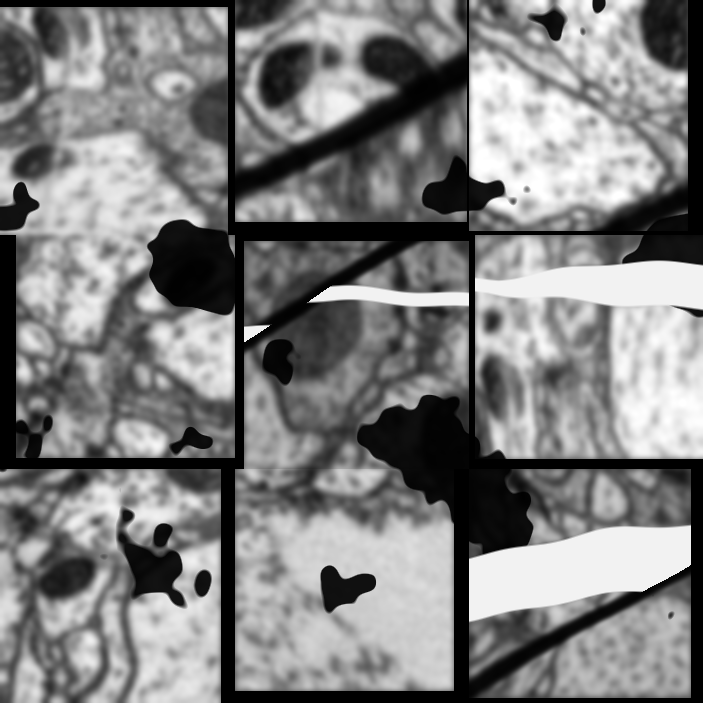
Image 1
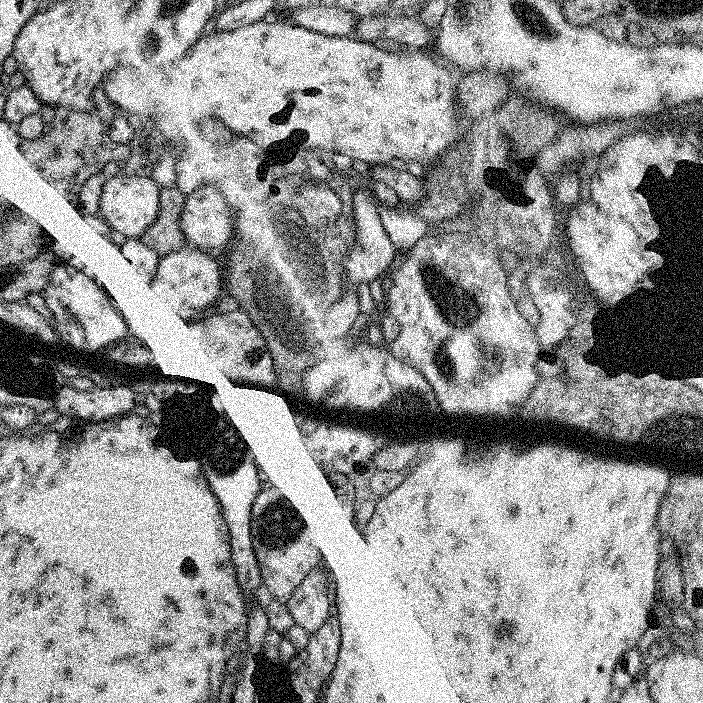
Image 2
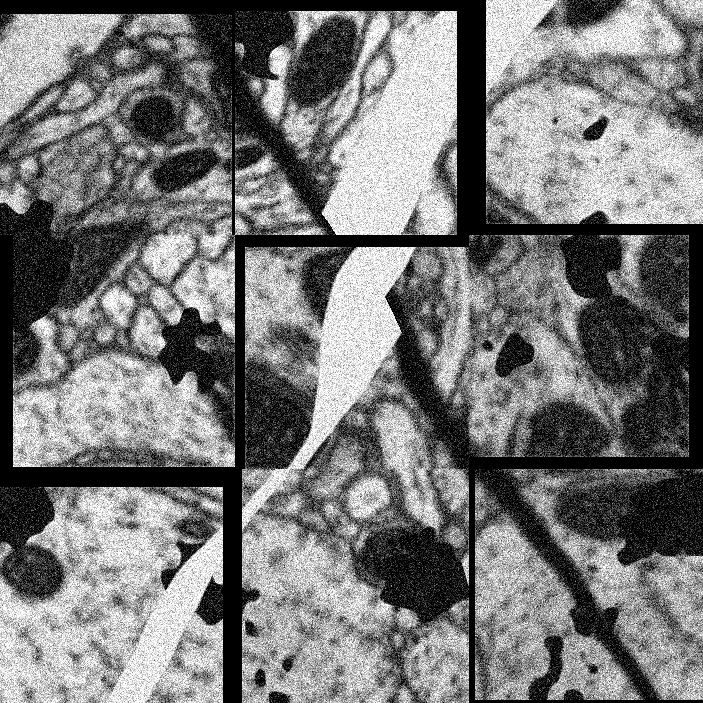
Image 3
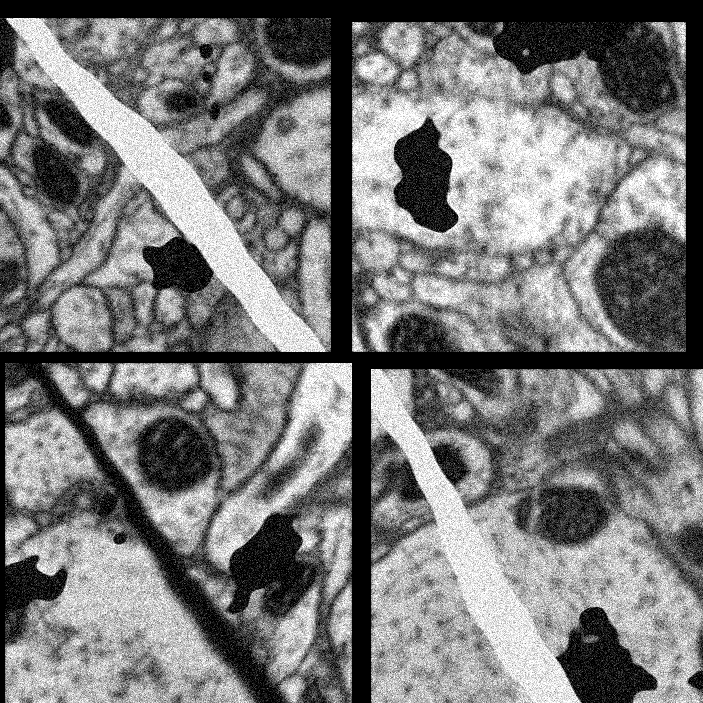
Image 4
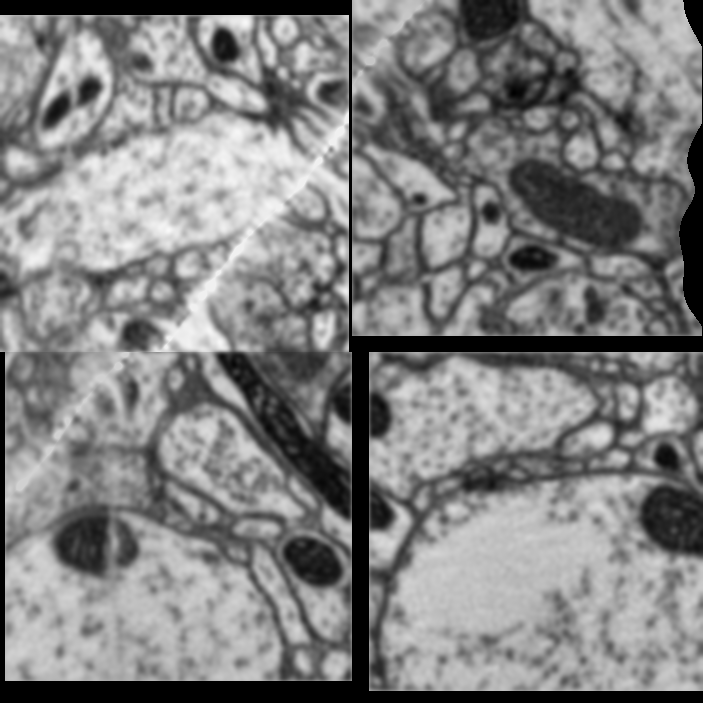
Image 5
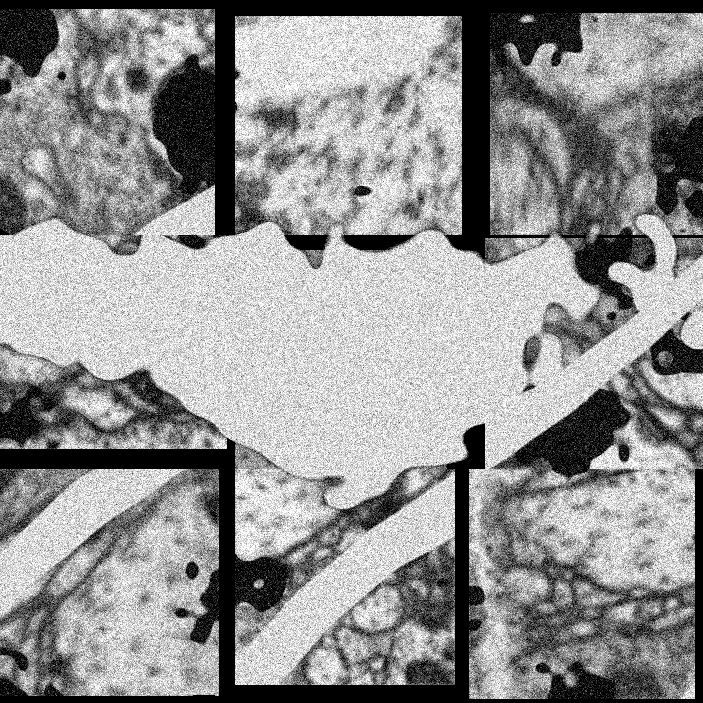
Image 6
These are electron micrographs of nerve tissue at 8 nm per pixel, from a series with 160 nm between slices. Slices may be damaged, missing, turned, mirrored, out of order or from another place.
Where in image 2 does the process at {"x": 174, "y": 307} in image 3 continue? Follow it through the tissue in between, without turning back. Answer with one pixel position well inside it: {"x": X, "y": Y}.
{"x": 139, "y": 263}

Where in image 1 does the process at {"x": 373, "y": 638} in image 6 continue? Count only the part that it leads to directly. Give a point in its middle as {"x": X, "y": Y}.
{"x": 573, "y": 496}

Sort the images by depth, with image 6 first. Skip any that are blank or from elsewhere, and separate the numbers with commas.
6, 1, 2, 5, 4, 3

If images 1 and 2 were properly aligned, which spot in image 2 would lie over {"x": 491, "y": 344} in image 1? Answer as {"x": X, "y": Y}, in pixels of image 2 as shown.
{"x": 460, "y": 327}

